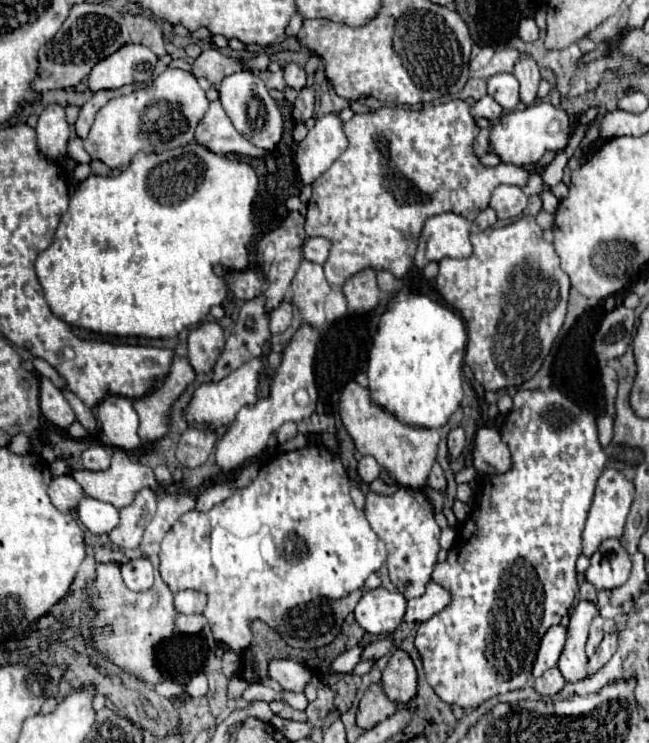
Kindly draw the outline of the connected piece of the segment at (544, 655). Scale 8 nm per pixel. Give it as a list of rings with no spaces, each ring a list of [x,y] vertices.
[[[554,625],[546,631],[536,657],[536,667],[532,669],[534,677],[540,677],[546,669],[552,669],[558,665],[558,659],[566,645],[566,637],[568,637],[568,627],[564,625]]]

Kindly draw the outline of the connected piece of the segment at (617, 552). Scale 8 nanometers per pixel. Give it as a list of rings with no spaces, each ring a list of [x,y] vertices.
[[[608,539],[600,545],[596,555],[590,557],[586,581],[590,581],[598,591],[616,589],[628,581],[630,569],[632,569],[630,555],[624,551],[620,541]]]

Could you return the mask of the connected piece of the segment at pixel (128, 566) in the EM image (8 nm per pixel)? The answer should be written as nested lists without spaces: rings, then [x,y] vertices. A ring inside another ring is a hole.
[[[146,557],[122,563],[122,579],[132,591],[148,591],[154,583],[154,569]]]

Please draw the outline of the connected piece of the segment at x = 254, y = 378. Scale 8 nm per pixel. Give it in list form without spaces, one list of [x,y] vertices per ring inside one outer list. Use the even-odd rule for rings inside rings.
[[[256,357],[248,363],[244,363],[242,367],[238,367],[232,375],[228,375],[220,383],[200,385],[192,397],[186,419],[194,421],[194,423],[208,423],[212,431],[216,431],[220,425],[230,425],[242,407],[258,401],[258,387],[260,387],[262,369],[264,369],[264,357]]]

